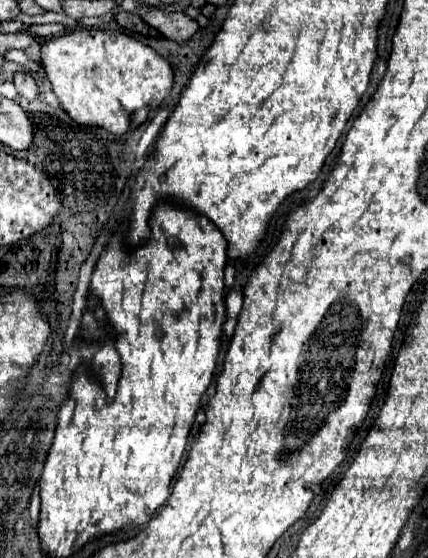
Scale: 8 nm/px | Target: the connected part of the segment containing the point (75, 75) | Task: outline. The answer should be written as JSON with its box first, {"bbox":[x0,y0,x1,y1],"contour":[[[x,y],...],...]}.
{"bbox":[41,29,173,135],"contour":[[[73,29],[53,37],[41,45],[41,65],[73,121],[103,127],[115,135],[137,129],[173,87],[169,63],[155,49],[119,29]]]}

